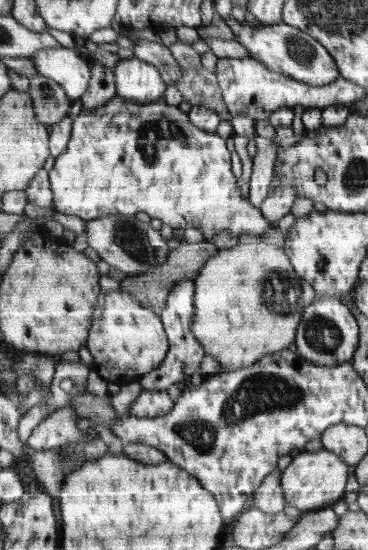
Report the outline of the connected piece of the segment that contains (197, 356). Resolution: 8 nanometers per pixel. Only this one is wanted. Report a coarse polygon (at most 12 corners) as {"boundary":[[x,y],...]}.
{"boundary":[[195,283],[172,288],[162,317],[169,352],[142,389],[183,386],[207,351],[193,331]]}

